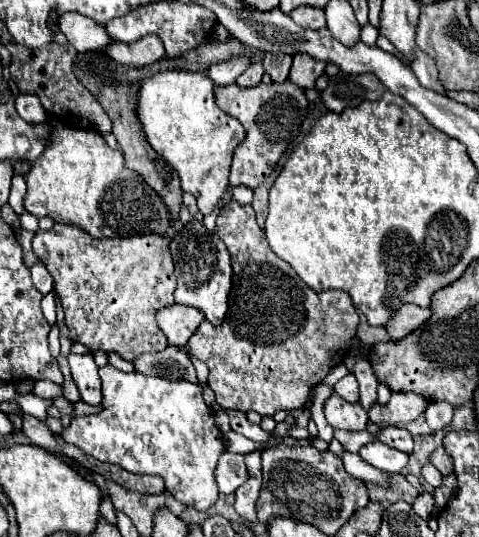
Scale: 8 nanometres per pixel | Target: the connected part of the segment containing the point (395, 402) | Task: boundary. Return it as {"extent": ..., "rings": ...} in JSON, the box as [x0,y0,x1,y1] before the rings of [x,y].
{"extent":[369,392,427,425],"rings":[[[393,392],[387,406],[381,406],[377,401],[369,410],[369,420],[372,422],[391,422],[391,425],[407,425],[417,416],[421,416],[427,408],[427,400],[413,392]]]}

